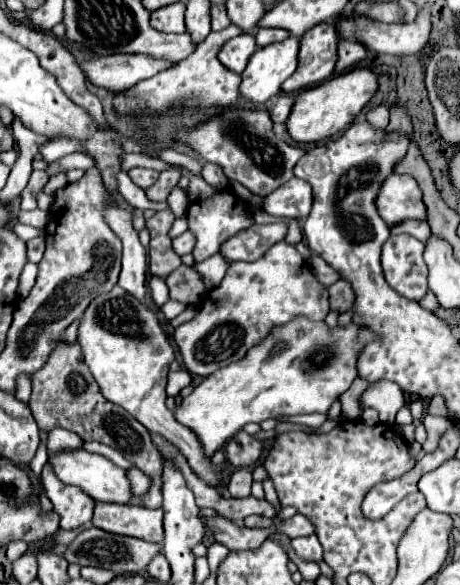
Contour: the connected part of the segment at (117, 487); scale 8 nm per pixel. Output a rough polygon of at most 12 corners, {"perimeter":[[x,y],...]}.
{"perimeter":[[87,450],[49,458],[97,502],[133,500],[127,470]]}

